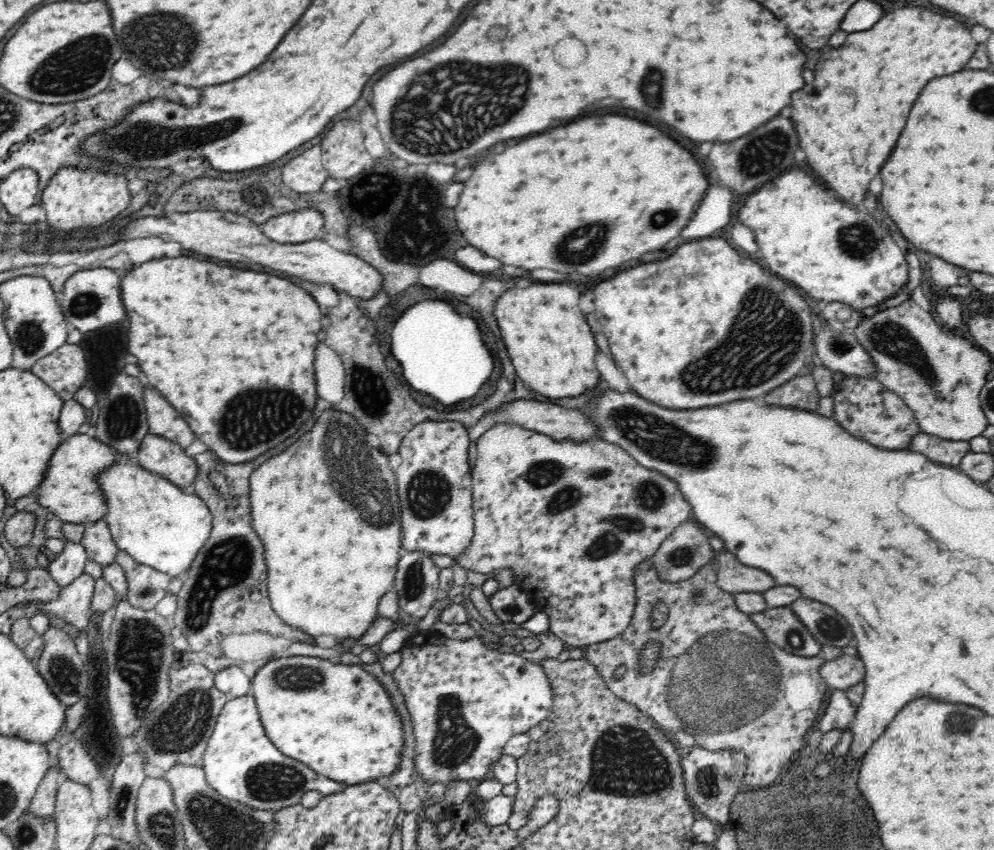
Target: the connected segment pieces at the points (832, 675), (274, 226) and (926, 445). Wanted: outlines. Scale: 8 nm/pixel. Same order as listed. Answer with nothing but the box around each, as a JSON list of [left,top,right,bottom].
[[819,651,865,691],[259,206,325,244],[908,432,970,467]]

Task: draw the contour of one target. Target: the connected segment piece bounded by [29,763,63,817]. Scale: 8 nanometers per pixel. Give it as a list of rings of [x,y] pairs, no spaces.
[[[51,763],[40,780],[40,784],[31,800],[29,809],[34,816],[54,817],[54,806],[56,802],[56,792],[60,779],[63,777],[56,763]]]

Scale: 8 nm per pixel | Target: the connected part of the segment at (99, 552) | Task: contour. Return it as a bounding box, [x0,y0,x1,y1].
[80,519,119,565]

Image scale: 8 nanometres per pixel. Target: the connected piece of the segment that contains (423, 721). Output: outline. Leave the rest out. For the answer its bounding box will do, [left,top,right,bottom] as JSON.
[391,632,552,785]

